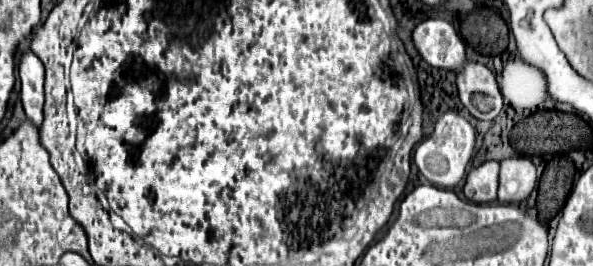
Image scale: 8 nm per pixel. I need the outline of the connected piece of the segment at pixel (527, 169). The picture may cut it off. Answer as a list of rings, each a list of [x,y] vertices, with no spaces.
[[[513,156],[501,160],[499,172],[499,202],[521,202],[537,184],[537,170],[531,158]]]

